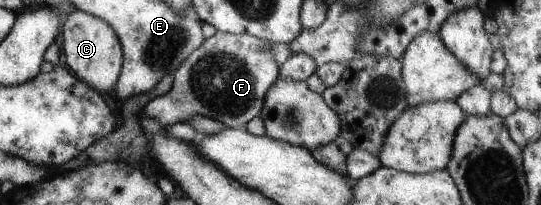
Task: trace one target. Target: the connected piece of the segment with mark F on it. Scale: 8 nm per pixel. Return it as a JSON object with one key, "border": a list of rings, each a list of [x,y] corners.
{"border":[[[215,33],[175,69],[171,89],[149,101],[139,114],[143,118],[158,119],[166,126],[189,122],[195,116],[205,116],[220,121],[227,128],[245,130],[250,119],[260,117],[267,90],[280,78],[280,63],[275,59],[272,47],[269,40],[251,34]]]}

